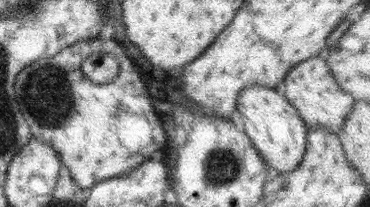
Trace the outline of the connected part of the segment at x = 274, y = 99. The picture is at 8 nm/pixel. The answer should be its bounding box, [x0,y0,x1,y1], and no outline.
[236,85,307,173]

